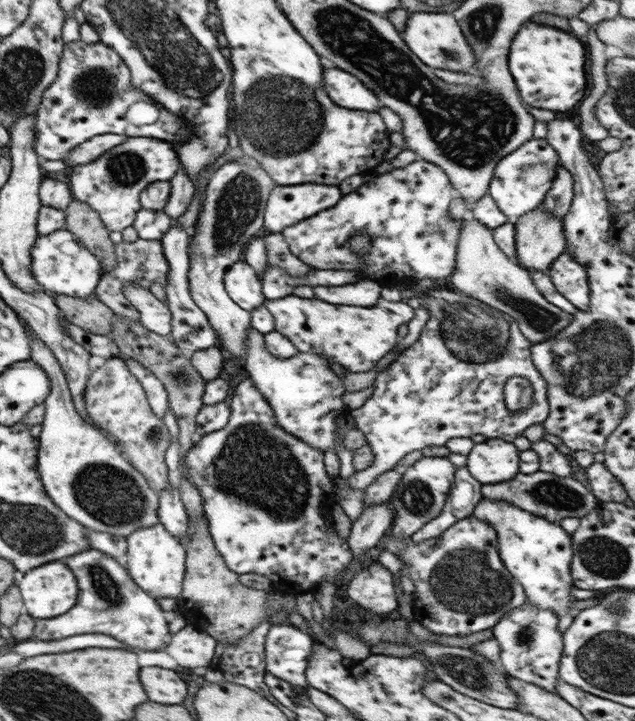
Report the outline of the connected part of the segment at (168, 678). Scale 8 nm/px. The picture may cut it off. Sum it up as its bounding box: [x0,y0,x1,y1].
[140,666,186,704]

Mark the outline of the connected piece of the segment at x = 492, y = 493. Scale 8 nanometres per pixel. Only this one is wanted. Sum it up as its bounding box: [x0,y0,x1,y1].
[481,470,597,523]

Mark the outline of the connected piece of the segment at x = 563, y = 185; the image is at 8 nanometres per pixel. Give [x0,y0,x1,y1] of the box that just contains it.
[543,167,574,220]

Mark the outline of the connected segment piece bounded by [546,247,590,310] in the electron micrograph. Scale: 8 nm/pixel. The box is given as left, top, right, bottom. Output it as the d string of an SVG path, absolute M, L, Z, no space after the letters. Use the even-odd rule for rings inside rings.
M568 247L564 250L564 254L556 258L551 265L546 274L555 290L577 309L589 308L590 288L586 268L572 256Z

